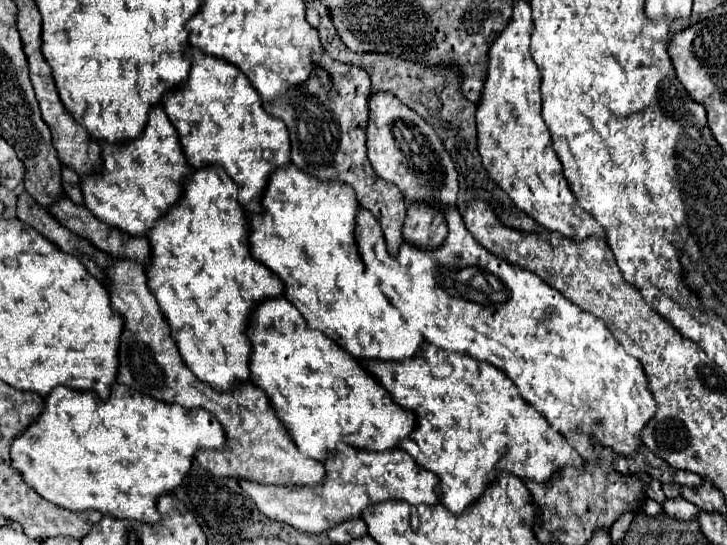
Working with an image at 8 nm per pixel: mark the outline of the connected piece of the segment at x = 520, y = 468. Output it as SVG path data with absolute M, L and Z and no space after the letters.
M423 342L417 356L405 358L399 362L381 362L381 360L359 360L363 368L391 394L393 402L401 408L415 414L415 430L397 444L397 448L405 450L413 456L419 466L437 474L437 494L439 502L449 508L453 514L459 514L473 504L477 496L485 490L499 470L507 470L519 478L547 482L555 470L563 466L583 466L583 458L575 448L565 444L559 432L549 428L547 420L529 406L521 396L517 386L493 364L479 362L469 356L461 356L455 352L445 352L429 342Z

